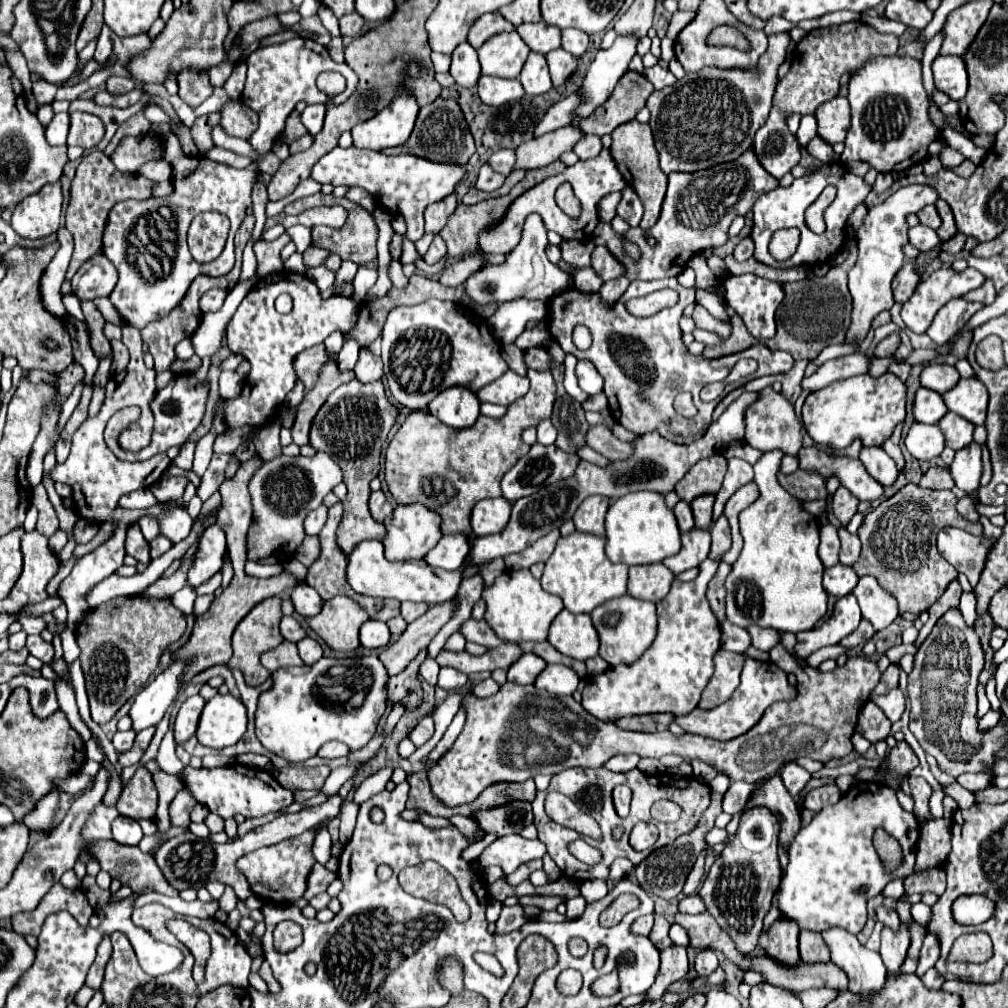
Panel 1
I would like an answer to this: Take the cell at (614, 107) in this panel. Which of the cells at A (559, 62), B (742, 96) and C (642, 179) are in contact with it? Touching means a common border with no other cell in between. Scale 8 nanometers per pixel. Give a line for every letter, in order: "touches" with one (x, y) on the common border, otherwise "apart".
A: apart
B: touches (648, 97)
C: touches (621, 123)

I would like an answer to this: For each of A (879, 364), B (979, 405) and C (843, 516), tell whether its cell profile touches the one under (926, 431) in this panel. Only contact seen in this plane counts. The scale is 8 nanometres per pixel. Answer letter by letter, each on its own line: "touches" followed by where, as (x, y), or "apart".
A: apart
B: apart
C: apart

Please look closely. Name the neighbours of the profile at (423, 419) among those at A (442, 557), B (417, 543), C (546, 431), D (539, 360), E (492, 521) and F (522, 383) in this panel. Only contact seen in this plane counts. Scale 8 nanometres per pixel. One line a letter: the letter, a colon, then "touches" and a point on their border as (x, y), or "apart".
A: touches (458, 533)
B: touches (428, 509)
C: touches (541, 419)
D: touches (539, 368)
E: touches (472, 510)
F: touches (525, 393)

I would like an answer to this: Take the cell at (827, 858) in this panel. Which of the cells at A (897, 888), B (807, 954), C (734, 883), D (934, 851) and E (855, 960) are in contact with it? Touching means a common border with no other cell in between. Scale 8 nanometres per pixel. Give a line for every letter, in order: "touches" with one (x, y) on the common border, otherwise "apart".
A: touches (890, 880)
B: touches (811, 932)
C: touches (778, 882)
D: touches (915, 849)
E: touches (840, 928)

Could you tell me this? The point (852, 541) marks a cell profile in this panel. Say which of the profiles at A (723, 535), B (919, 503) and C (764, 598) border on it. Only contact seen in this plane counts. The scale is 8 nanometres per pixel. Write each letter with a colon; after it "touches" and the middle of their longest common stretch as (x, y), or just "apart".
A: apart
B: touches (860, 550)
C: apart

